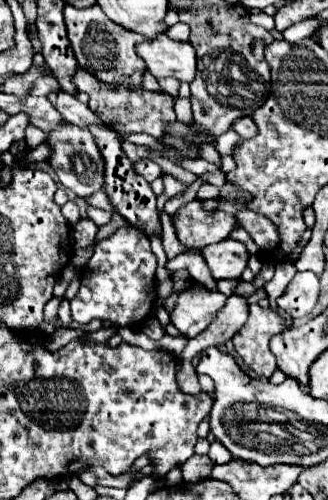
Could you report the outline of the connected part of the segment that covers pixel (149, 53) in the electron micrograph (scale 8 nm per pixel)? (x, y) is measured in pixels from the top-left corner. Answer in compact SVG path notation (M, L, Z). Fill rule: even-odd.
M163 34L151 42L139 44L137 52L155 78L171 76L181 82L193 82L195 78L197 60L195 48L189 42L175 42Z

